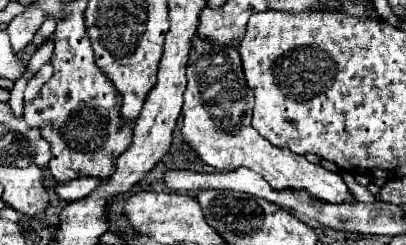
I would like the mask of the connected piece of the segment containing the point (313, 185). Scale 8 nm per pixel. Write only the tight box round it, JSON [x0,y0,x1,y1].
[184,37,354,203]

